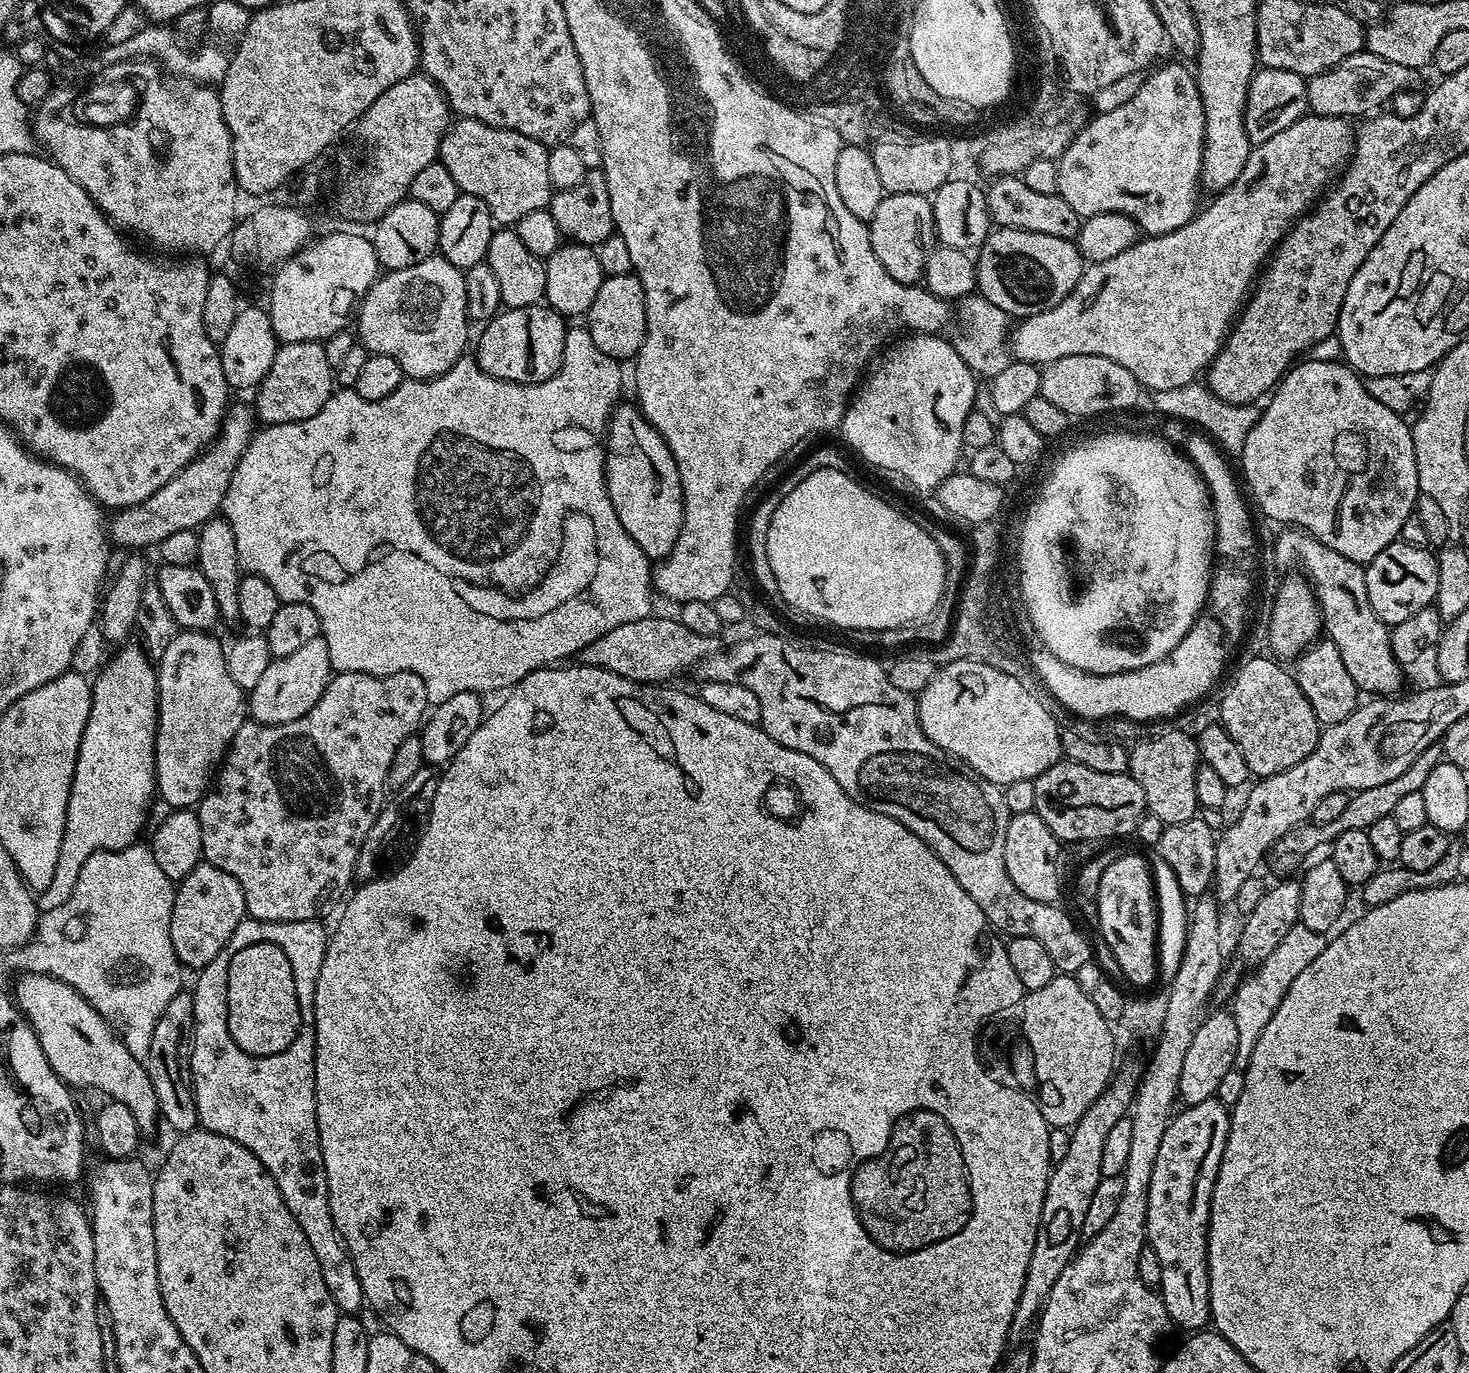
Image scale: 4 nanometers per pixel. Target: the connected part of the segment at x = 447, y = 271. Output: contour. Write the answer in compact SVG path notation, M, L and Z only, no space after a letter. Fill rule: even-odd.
M439 254L414 266L388 270L377 276L363 300L359 301L354 316L359 343L369 353L394 358L398 366L402 366L405 377L414 380L432 380L446 374L446 370L465 355L468 327L465 273Z

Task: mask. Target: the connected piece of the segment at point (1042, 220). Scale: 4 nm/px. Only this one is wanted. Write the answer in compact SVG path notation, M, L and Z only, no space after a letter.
M1013 174L1011 176L997 175L992 185L987 185L984 197L988 203L988 217L992 219L993 225L1001 228L1022 228L1030 230L1036 234L1050 234L1054 238L1066 238L1075 241L1077 234L1080 232L1082 217L1076 213L1074 206L1066 202L1059 194L1041 194L1030 190L1026 186L1023 175Z

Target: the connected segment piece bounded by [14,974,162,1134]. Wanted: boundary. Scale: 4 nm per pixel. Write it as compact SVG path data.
M24 974L17 980L20 981L14 991L14 1003L28 1017L28 1023L35 1030L38 1042L57 1076L69 1086L89 1084L105 1092L108 1100L130 1106L130 1114L134 1114L134 1122L138 1122L141 1133L154 1131L162 1117L148 1069L134 1058L134 1054L130 1054L130 1050L126 1050L123 1039L114 1031L113 1025L106 1022L106 1017L90 1001L84 1000L82 994L55 976Z

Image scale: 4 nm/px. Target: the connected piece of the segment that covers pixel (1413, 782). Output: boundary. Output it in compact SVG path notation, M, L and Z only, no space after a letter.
M1435 747L1427 748L1425 752L1418 754L1418 758L1414 758L1414 762L1410 762L1410 766L1406 766L1406 770L1402 770L1402 774L1398 774L1398 778L1390 778L1390 782L1382 782L1382 786L1370 786L1366 790L1349 795L1346 810L1342 810L1342 814L1338 814L1338 818L1334 818L1332 822L1326 822L1325 824L1305 822L1299 828L1291 828L1272 847L1270 864L1272 860L1273 870L1284 872L1280 874L1292 874L1292 871L1299 866L1300 859L1307 852L1314 851L1323 840L1331 842L1346 830L1365 831L1370 826L1374 826L1374 822L1378 822L1378 818L1386 818L1392 815L1394 806L1398 806L1398 802L1403 796L1420 792L1422 786L1426 786L1426 778L1430 775L1430 770L1434 770L1434 766L1441 763L1441 760L1441 753Z

